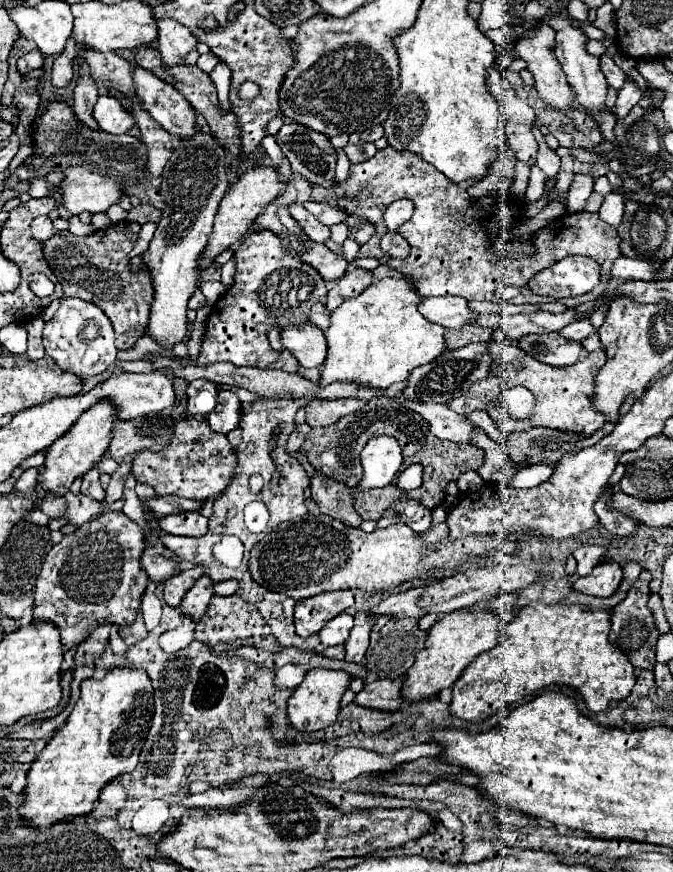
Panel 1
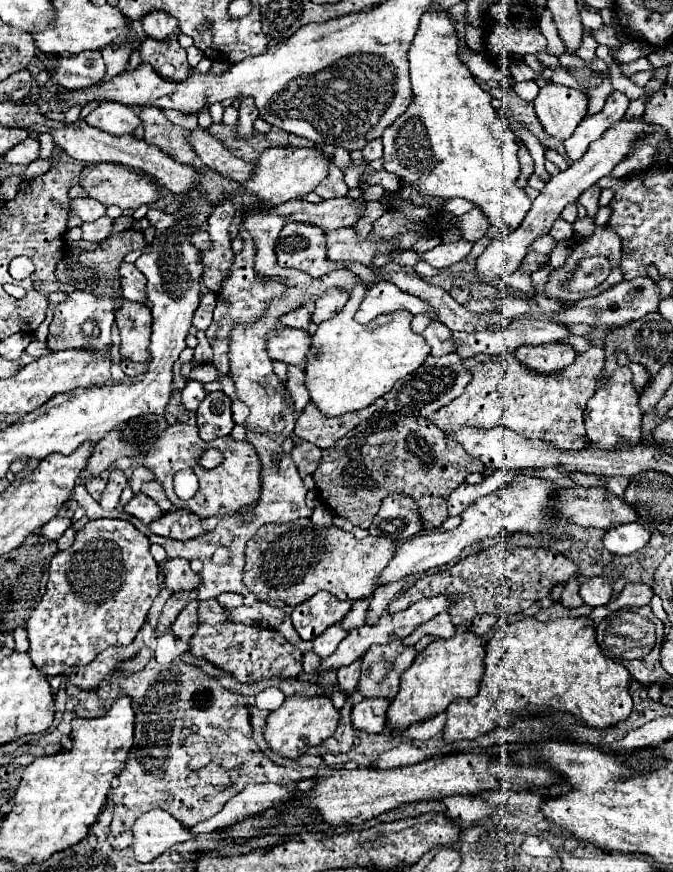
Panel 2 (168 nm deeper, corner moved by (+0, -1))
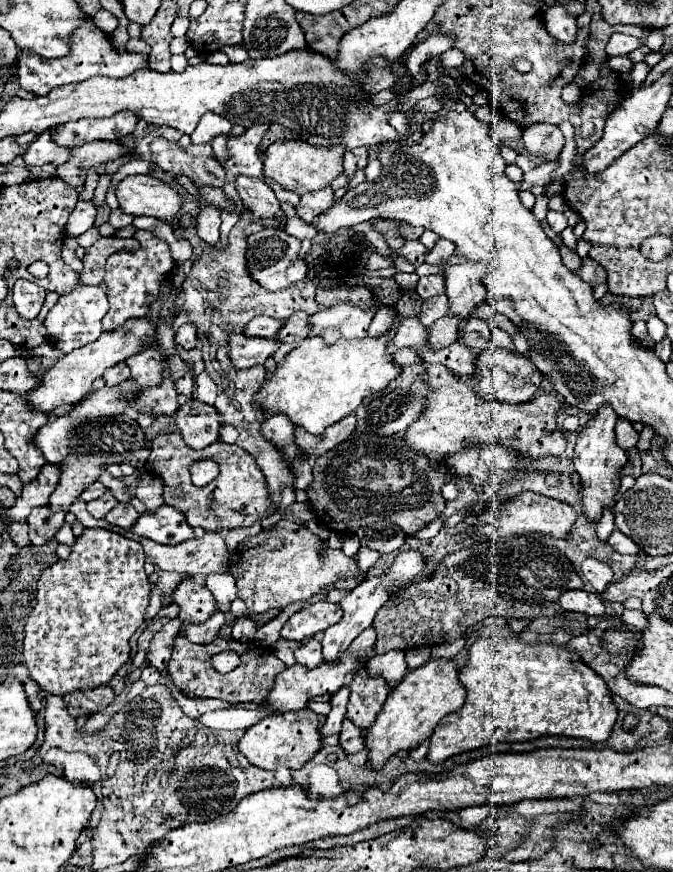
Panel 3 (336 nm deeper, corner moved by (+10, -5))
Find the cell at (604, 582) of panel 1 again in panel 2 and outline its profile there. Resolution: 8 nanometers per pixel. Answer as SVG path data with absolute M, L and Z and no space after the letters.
M590 577L584 579L580 583L580 591L578 595L582 597L582 601L590 607L598 607L598 605L608 605L608 601L612 599L612 585L608 579L604 577Z

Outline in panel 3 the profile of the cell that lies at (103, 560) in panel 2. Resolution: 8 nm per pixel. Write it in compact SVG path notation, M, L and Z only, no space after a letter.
M84 529L74 541L70 557L58 559L38 579L36 605L24 627L24 665L30 677L42 691L54 695L108 683L130 657L128 641L142 625L150 591L152 587L144 571L144 551L138 541L108 529Z

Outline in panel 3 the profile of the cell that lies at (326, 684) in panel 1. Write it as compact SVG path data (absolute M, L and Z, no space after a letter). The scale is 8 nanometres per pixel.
M308 707L302 711L288 711L288 713L276 713L276 715L272 713L244 733L244 737L238 743L240 753L260 769L270 769L270 771L278 767L300 769L322 747L320 731L324 721L326 721L324 715L318 715Z

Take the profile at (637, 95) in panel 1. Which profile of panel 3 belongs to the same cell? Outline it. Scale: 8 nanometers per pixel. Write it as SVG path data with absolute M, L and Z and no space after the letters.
M554 159L554 161L542 161L530 173L524 173L524 179L522 179L522 183L520 183L518 189L530 189L532 185L546 185L546 183L550 183L550 175L552 175L552 171L558 169L558 165L560 165L558 159Z

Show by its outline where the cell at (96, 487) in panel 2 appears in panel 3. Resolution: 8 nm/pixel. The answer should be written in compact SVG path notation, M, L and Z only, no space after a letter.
M94 481L94 483L90 483L90 485L84 489L84 493L80 495L80 499L82 499L82 501L92 501L92 499L98 499L104 491L106 491L106 487L104 487L100 481Z

